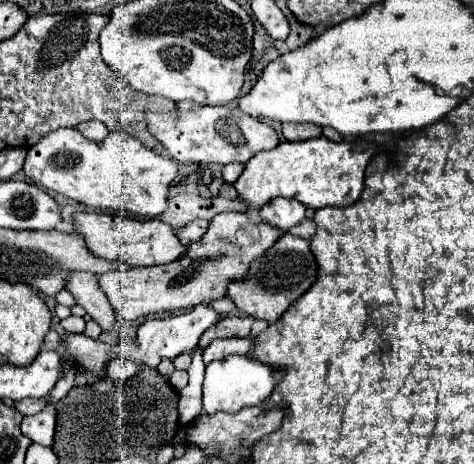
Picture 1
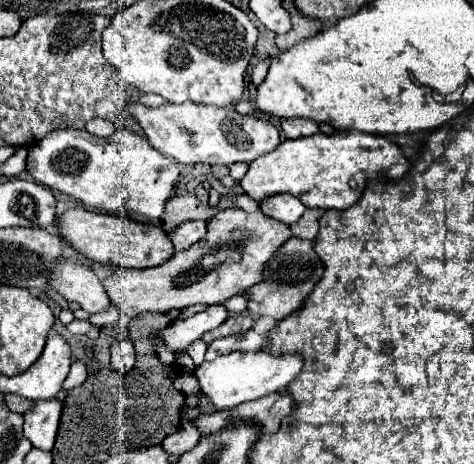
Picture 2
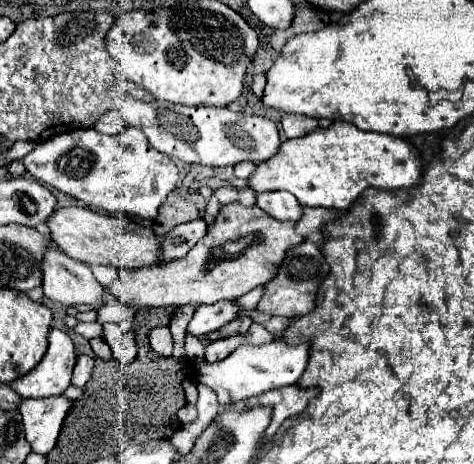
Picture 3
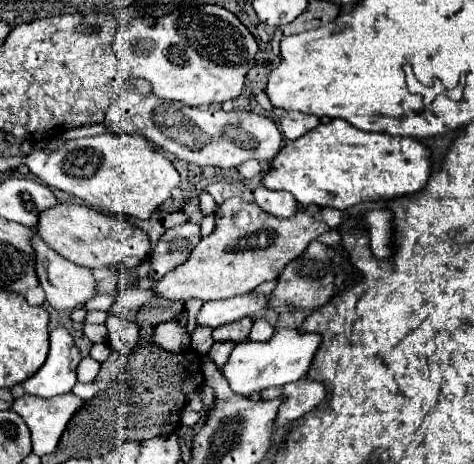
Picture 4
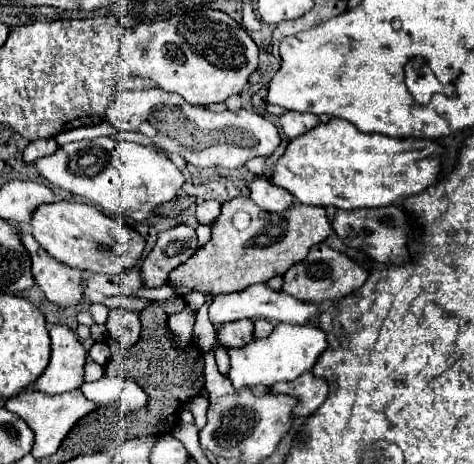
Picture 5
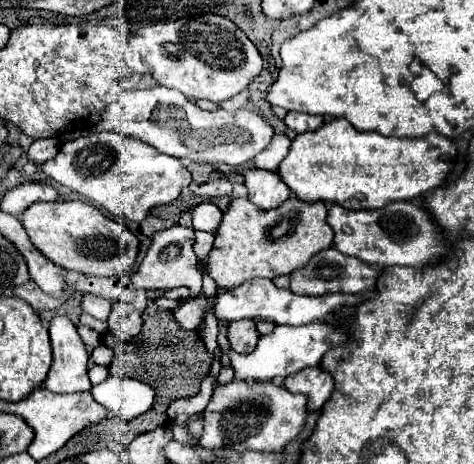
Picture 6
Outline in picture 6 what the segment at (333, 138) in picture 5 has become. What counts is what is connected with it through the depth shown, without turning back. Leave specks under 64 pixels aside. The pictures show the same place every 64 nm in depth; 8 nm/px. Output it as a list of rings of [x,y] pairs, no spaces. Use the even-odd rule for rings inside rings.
[[[332,120],[326,122],[316,132],[298,134],[298,140],[292,142],[288,158],[278,168],[278,174],[288,184],[288,188],[302,196],[308,202],[322,200],[334,202],[348,208],[384,208],[396,200],[414,200],[424,196],[434,188],[442,188],[446,184],[448,174],[452,172],[454,158],[458,156],[456,144],[436,132],[430,132],[420,138],[386,138],[378,132],[360,132],[348,124],[348,120]]]

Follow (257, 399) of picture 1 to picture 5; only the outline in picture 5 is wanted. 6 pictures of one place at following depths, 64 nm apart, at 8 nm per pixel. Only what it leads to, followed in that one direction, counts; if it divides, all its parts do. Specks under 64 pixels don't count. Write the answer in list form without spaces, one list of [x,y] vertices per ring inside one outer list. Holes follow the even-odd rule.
[[[278,324],[270,336],[254,340],[248,344],[248,348],[232,348],[228,350],[230,356],[230,380],[236,388],[258,388],[272,384],[280,380],[294,380],[302,372],[312,370],[316,364],[320,352],[328,348],[326,332],[318,326],[306,324],[306,326],[292,326],[292,324]]]

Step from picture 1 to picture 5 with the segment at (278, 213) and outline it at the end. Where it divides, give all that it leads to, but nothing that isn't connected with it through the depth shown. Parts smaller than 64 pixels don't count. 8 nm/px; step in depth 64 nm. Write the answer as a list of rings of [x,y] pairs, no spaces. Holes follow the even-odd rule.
[[[254,176],[250,180],[250,198],[266,212],[284,212],[290,204],[294,204],[290,192],[272,184],[266,176]]]

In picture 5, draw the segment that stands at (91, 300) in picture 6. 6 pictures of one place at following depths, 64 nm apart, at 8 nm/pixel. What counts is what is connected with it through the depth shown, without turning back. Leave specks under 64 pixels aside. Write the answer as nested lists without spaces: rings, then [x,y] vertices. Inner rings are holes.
[[[92,302],[90,304],[90,314],[94,318],[96,324],[106,324],[106,316],[108,316],[108,308],[102,302]]]

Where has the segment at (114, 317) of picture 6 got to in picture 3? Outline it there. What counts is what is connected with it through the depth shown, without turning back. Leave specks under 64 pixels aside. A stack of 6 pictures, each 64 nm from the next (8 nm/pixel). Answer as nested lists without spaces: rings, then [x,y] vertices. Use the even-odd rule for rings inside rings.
[[[116,322],[102,324],[104,326],[104,340],[110,344],[114,358],[124,366],[130,364],[136,356],[136,342],[134,342],[134,330],[124,330]]]

